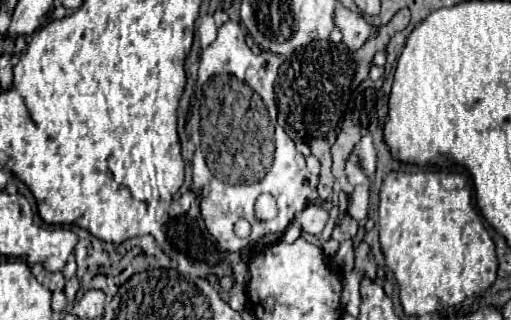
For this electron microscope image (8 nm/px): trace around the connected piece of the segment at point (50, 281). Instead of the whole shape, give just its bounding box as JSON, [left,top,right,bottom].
[44,272,66,292]

